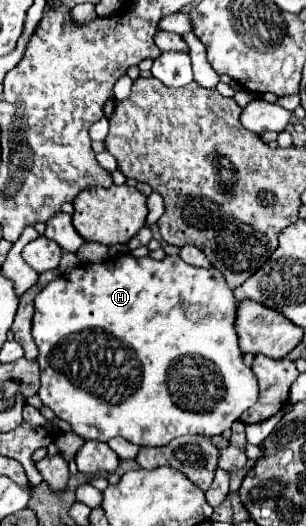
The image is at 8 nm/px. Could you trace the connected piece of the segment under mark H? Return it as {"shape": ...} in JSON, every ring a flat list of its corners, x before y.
{"shape":[[130,253,106,259,102,263,82,263,74,271,60,275,50,281,36,297,34,297,34,315,32,315,32,337,38,345,38,365,42,371,42,403,54,411,56,417,70,423,72,433,84,439,108,441,110,437,124,437,126,441,140,447,162,447,180,435,222,435,224,429,230,429,240,415,250,409,258,399,258,381,248,365,244,365,244,355,238,347,238,335,234,329,236,321,236,299,234,291,228,287,226,277,218,269,200,269,188,265,180,259,180,255,164,257,162,261,142,257,136,259]]}

